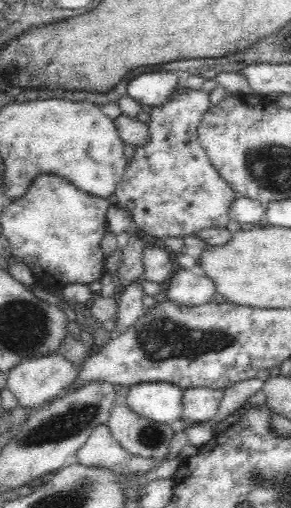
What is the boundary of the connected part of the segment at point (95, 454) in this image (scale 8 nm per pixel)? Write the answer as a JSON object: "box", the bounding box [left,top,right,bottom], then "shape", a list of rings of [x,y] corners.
{"box":[77,423,171,476],"shape":[[[108,423],[99,425],[94,428],[94,431],[90,434],[90,438],[87,443],[81,446],[81,449],[77,454],[78,463],[84,467],[100,468],[100,470],[108,470],[116,476],[142,476],[158,470],[163,463],[170,462],[171,459],[166,458],[140,458],[129,455],[121,447],[117,440],[114,440],[114,436],[111,434]]]}

